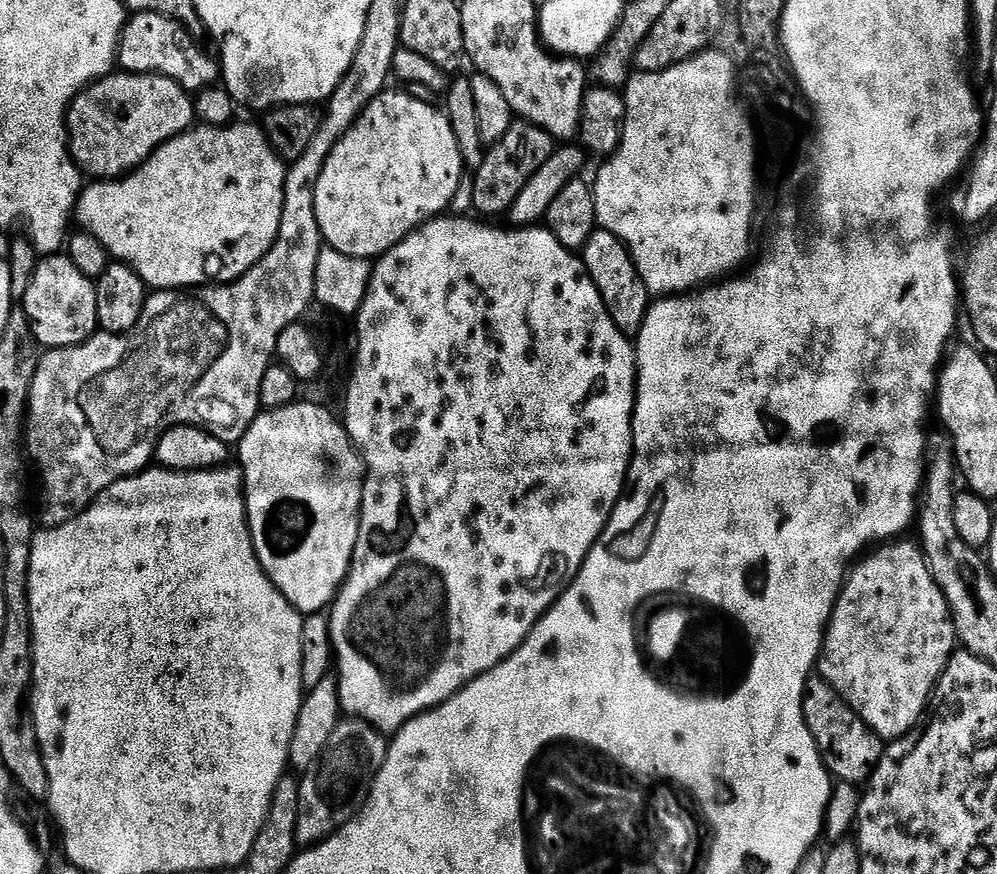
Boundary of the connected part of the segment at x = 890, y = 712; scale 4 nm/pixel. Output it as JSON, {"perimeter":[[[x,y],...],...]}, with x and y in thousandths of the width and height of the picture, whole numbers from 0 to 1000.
{"perimeter":[[[911,617],[880,626],[876,636],[868,635],[852,653],[830,708],[820,756],[821,777],[827,778],[888,849],[908,842],[923,825],[961,737],[949,684],[933,657],[922,621]]]}

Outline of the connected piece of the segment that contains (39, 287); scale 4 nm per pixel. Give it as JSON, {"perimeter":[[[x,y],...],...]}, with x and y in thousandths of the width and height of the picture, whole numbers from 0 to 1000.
{"perimeter":[[[53,291],[41,296],[22,339],[24,358],[41,399],[73,398],[97,383],[98,341],[94,320],[78,309],[67,291]]]}

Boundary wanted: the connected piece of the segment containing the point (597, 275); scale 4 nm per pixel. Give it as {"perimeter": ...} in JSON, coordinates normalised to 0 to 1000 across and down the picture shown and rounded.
{"perimeter":[[[599,260],[584,286],[584,296],[616,373],[620,373],[626,384],[637,387],[642,381],[642,374],[650,358],[652,335],[636,304],[630,283],[607,261]]]}

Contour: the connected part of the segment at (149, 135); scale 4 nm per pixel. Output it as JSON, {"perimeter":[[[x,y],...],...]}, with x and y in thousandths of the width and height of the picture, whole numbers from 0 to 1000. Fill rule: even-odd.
{"perimeter":[[[117,81],[89,96],[68,124],[68,168],[85,203],[97,207],[127,201],[169,160],[194,145],[194,111],[179,94],[150,82]]]}

